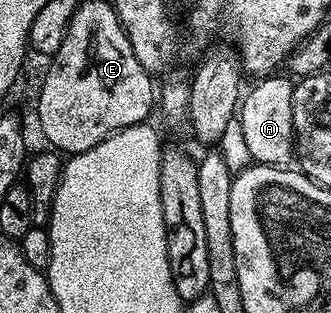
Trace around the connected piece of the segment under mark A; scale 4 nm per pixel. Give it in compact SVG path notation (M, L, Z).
M275 73L257 80L254 88L245 92L240 103L240 118L245 144L254 163L286 165L295 154L294 122L292 121L292 93L294 83L285 74Z

